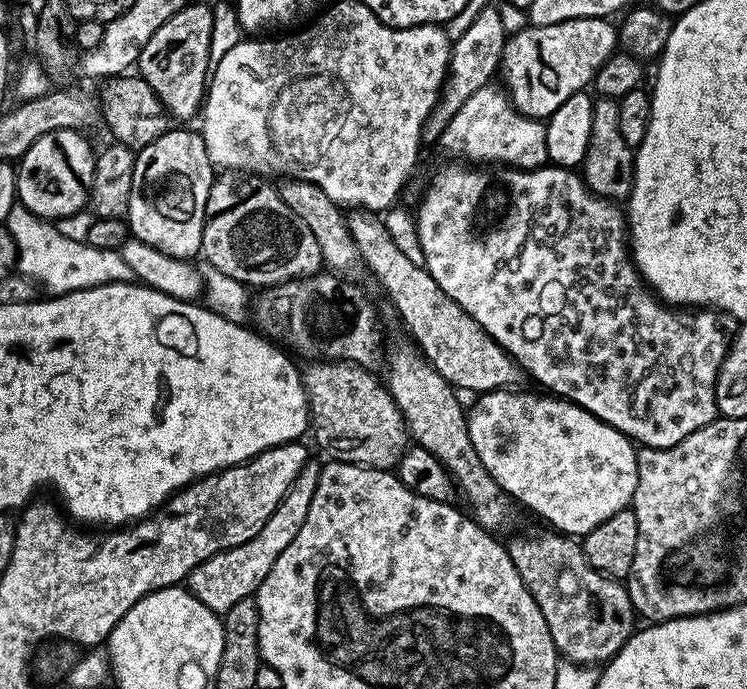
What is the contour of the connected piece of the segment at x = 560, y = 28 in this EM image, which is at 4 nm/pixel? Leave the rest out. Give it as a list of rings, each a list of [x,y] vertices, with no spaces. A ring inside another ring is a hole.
[[[587,16],[550,26],[532,24],[511,33],[504,45],[499,75],[504,75],[508,98],[524,116],[547,118],[570,98],[593,83],[596,72],[618,48],[618,28],[608,18]]]

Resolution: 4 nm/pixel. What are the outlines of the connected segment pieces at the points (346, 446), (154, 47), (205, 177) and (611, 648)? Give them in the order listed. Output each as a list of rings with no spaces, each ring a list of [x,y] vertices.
[[[313,361],[304,368],[301,380],[307,394],[310,434],[317,444],[339,463],[362,465],[384,471],[393,469],[408,447],[410,434],[401,412],[387,387],[372,377],[373,373],[348,361]]]
[[[192,2],[185,3],[183,8],[178,9],[174,15],[170,18],[166,18],[166,22],[162,22],[162,26],[158,26],[158,30],[150,38],[150,42],[146,42],[146,46],[142,46],[142,54],[138,61],[138,75],[148,83],[150,87],[154,90],[154,94],[158,96],[162,102],[162,106],[168,112],[169,117],[175,118],[176,116],[180,120],[188,120],[192,115],[199,113],[201,111],[205,95],[208,91],[208,82],[210,79],[210,65],[214,60],[214,52],[212,56],[212,31],[216,28],[216,20],[212,17],[212,12],[204,4],[192,4]]]
[[[169,130],[162,134],[162,138],[136,152],[134,182],[130,188],[130,206],[126,217],[129,233],[135,239],[146,242],[146,246],[162,250],[162,254],[170,254],[179,260],[192,260],[200,252],[206,202],[210,198],[213,179],[214,165],[210,162],[203,135],[199,131]]]
[[[555,530],[547,531],[532,532],[529,536],[516,536],[512,541],[507,541],[510,558],[526,590],[530,590],[534,602],[538,602],[542,618],[546,618],[546,626],[550,630],[550,638],[557,653],[565,661],[571,661],[573,664],[603,665],[619,652],[637,627],[638,613],[632,607],[628,589],[621,581],[614,580],[611,576],[603,576],[598,570],[594,570],[584,557],[583,547],[573,537]]]

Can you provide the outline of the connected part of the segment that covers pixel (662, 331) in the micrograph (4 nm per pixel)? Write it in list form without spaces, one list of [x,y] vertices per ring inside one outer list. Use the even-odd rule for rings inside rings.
[[[508,166],[503,169],[502,175],[512,186],[512,196],[506,202],[500,202],[500,206],[494,210],[486,210],[486,204],[474,192],[471,192],[472,196],[464,193],[468,189],[468,170],[440,172],[433,178],[432,184],[436,188],[425,194],[424,201],[416,212],[416,236],[420,239],[420,252],[424,255],[423,267],[432,275],[434,282],[438,282],[438,286],[442,286],[448,297],[458,302],[458,306],[462,306],[462,310],[466,310],[466,314],[470,314],[470,318],[478,322],[478,326],[486,329],[527,375],[529,372],[538,383],[545,384],[549,393],[571,400],[579,408],[586,409],[602,422],[617,428],[637,445],[646,448],[669,448],[682,442],[682,438],[694,434],[694,430],[702,430],[702,426],[717,419],[716,379],[730,343],[729,337],[724,337],[724,328],[720,325],[721,317],[712,310],[685,310],[680,306],[665,305],[644,283],[644,277],[631,258],[625,209],[615,200],[594,195],[584,185],[584,177],[579,171],[555,166],[519,171]]]

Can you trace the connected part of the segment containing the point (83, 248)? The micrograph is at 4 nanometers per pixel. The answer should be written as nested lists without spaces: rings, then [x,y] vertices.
[[[17,202],[12,205],[6,227],[14,238],[19,275],[29,276],[43,291],[44,288],[48,291],[45,293],[63,294],[133,279],[132,268],[120,257],[119,251],[102,250],[83,239],[75,240],[74,237],[59,232],[56,229],[59,227],[53,221],[35,216],[25,204]]]

